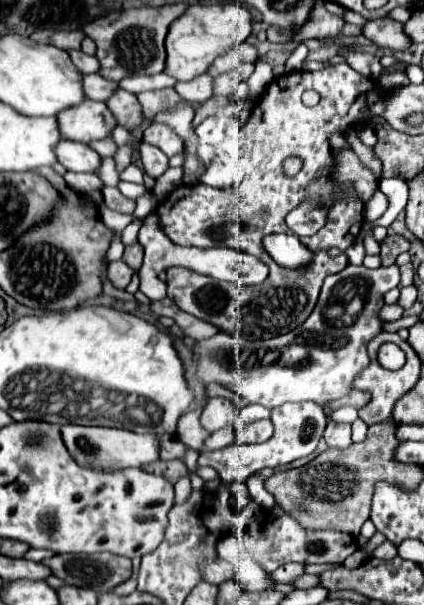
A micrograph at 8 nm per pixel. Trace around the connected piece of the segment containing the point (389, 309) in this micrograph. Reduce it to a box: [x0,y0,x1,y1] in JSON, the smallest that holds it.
[380,304,404,320]

